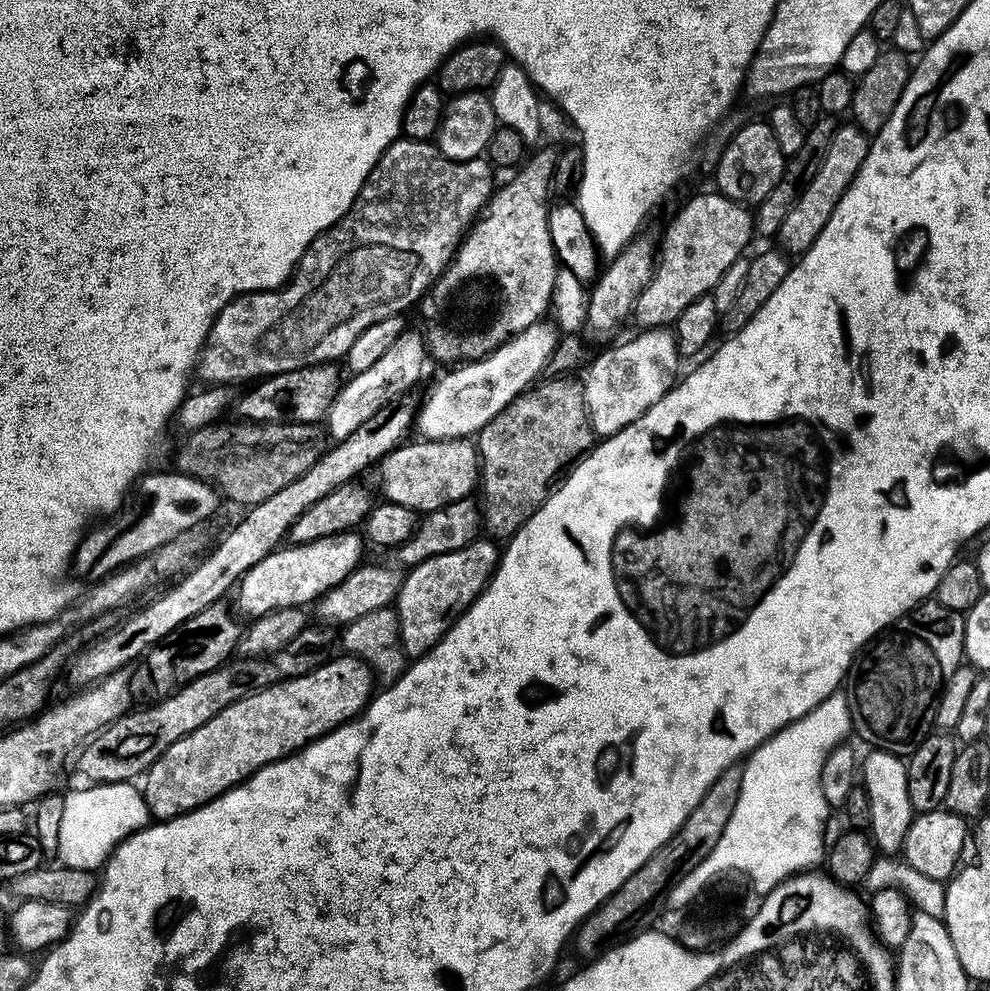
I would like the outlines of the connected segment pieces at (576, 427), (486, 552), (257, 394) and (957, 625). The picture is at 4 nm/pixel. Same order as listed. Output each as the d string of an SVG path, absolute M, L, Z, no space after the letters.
M565 374L532 384L478 433L478 500L482 505L483 527L487 531L489 528L493 537L508 538L517 532L544 505L562 474L593 447L594 433L584 401L584 385L571 378Z
M477 538L462 550L438 554L421 564L409 567L401 579L400 590L394 601L396 621L400 627L400 647L408 658L427 654L441 640L461 612L474 603L480 591L500 562L501 549L491 544L491 539Z
M335 363L315 364L305 368L289 367L276 376L265 376L253 383L249 392L240 396L236 412L241 421L261 424L278 422L279 424L319 425L325 419L328 408L337 392L341 389L342 377Z
M925 602L912 609L906 616L900 617L893 624L889 624L875 640L869 640L863 648L856 654L856 659L852 661L852 667L846 673L846 695L848 697L848 709L852 715L852 732L860 735L866 743L872 744L873 749L881 752L892 752L901 758L911 756L913 748L921 744L923 740L933 731L936 708L939 706L941 692L944 691L945 684L952 674L960 668L964 660L964 613L955 612L946 606L935 602Z

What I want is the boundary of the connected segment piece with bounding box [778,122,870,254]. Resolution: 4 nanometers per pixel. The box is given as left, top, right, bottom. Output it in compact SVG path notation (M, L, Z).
M841 123L837 127L828 143L826 158L822 158L822 166L818 166L818 174L814 174L814 178L810 178L806 190L802 190L802 194L794 202L794 206L790 206L786 219L782 221L778 241L780 240L779 247L785 253L802 254L816 241L818 234L822 234L822 226L826 226L826 222L830 222L830 214L834 214L834 206L838 206L842 194L846 194L846 190L852 179L858 174L862 162L866 162L870 143L869 133L857 128L855 123L847 123Z

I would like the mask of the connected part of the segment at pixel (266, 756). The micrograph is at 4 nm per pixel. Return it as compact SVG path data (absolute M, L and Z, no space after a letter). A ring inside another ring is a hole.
M343 654L337 660L325 659L310 672L303 672L301 676L289 676L277 679L275 682L257 687L257 692L241 695L230 706L226 706L218 714L210 718L198 730L178 738L174 746L167 748L157 760L148 767L142 777L142 795L149 813L157 821L170 820L173 816L183 816L185 812L192 812L209 804L217 796L221 796L228 789L243 784L248 777L254 775L260 768L272 764L283 756L291 756L299 752L313 740L318 740L332 732L341 724L356 719L368 706L374 695L372 680L374 673L359 656Z

